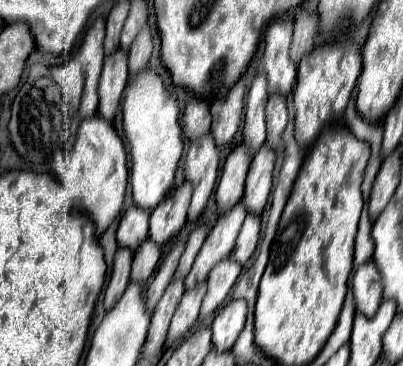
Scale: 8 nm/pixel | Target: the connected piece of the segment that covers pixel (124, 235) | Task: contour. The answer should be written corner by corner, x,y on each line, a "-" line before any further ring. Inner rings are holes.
131,206
125,210
119,228
117,228
117,242
119,246
127,246
131,250
137,250
141,242
147,240
149,232
149,210

